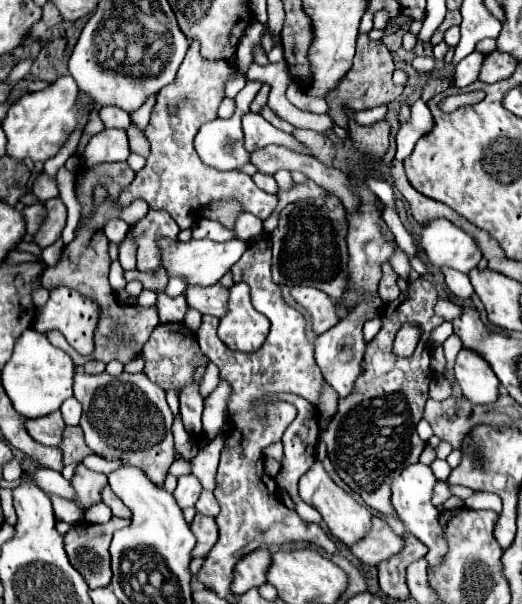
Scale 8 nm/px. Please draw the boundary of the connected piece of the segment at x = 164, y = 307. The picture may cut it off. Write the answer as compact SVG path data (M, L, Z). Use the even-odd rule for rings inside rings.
M161 291L157 299L157 309L159 309L161 323L183 323L187 303L183 295L179 295L177 299L171 299L169 295L165 295L165 291Z

